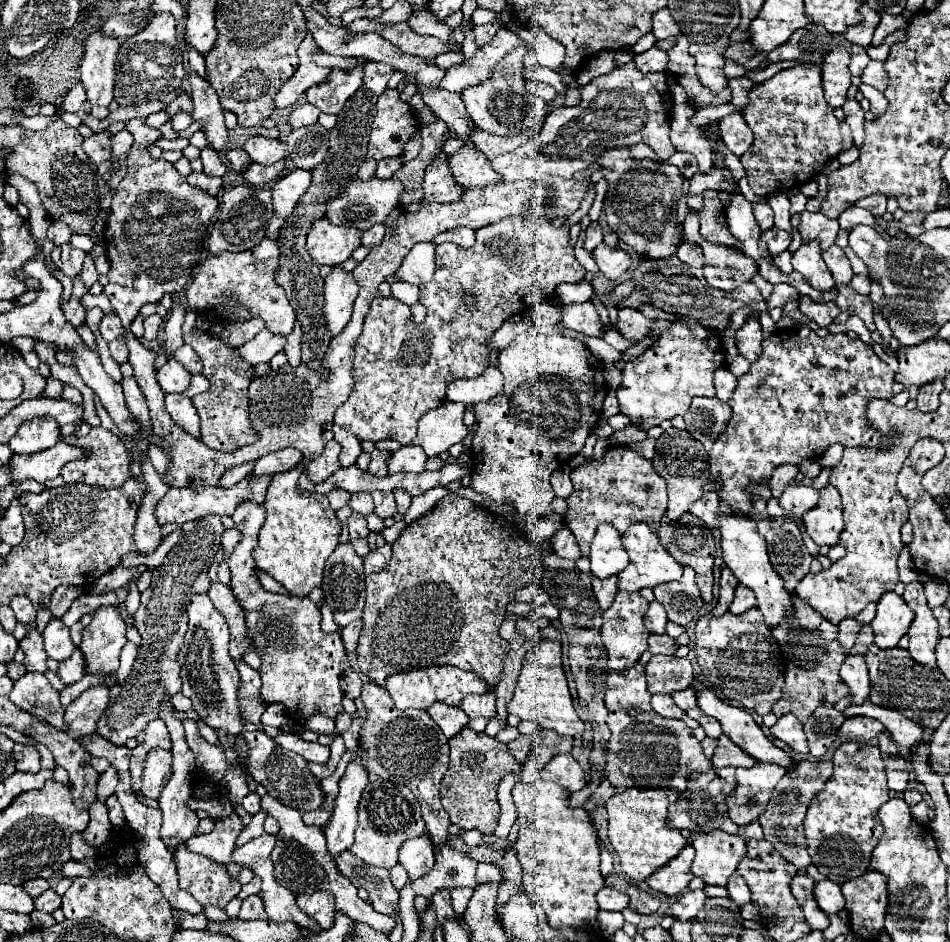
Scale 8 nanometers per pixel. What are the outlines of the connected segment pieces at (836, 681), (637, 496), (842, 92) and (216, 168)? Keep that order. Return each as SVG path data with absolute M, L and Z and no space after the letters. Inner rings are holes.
M795 598L795 618L791 618L791 622L783 622L779 630L773 630L773 638L775 642L783 642L781 650L783 658L787 658L785 692L781 700L773 704L773 712L777 718L791 712L799 718L801 724L805 724L815 708L833 706L847 696L847 686L843 686L839 678L839 666L847 658L847 654L841 654L841 648L835 642L837 632L839 628L835 624L827 622L821 614L817 614L817 610L807 606L807 602Z
M613 446L603 460L591 460L571 472L573 494L567 498L567 528L575 534L583 556L589 556L589 544L601 522L611 522L621 534L631 524L645 522L651 530L659 528L659 520L667 510L667 484L655 472L651 460L639 456L629 446Z
M835 46L821 64L823 90L829 106L843 106L847 100L847 90L851 86L849 74L849 52L843 46Z
M209 146L201 150L201 162L203 162L203 172L207 176L223 177L226 173L226 167L221 162L219 154Z

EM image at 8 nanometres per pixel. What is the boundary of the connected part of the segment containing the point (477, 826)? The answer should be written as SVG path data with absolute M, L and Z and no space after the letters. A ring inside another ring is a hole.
M465 726L459 734L449 740L451 748L451 764L441 782L441 802L449 812L453 824L463 830L479 830L481 834L493 834L497 828L497 820L501 816L497 802L497 786L499 780L507 772L521 770L521 764L509 754L507 746L497 742L487 734L479 734Z

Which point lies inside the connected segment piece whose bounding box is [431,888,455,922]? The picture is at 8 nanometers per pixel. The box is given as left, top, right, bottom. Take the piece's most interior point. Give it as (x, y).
(443, 898)

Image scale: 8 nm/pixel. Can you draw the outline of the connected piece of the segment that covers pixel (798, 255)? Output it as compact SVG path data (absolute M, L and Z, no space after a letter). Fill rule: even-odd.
M815 240L803 242L799 246L799 250L793 252L791 264L793 264L793 270L803 274L815 290L823 292L823 290L831 290L835 286L835 280L821 258L819 242L815 242Z

